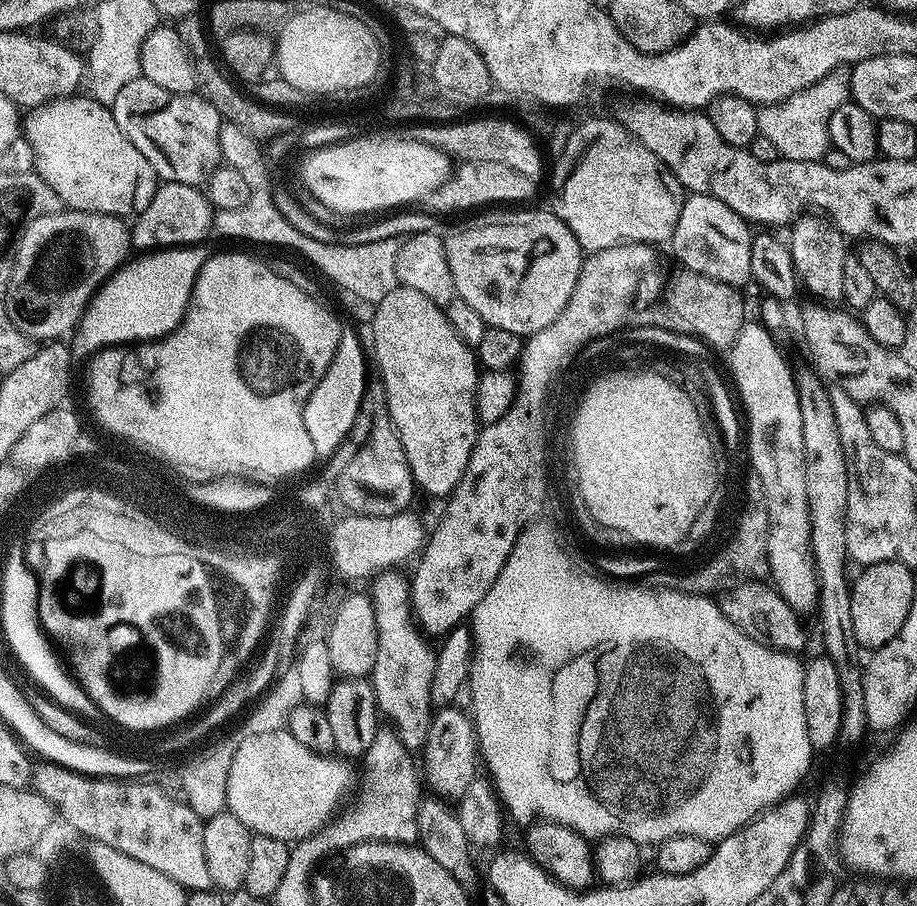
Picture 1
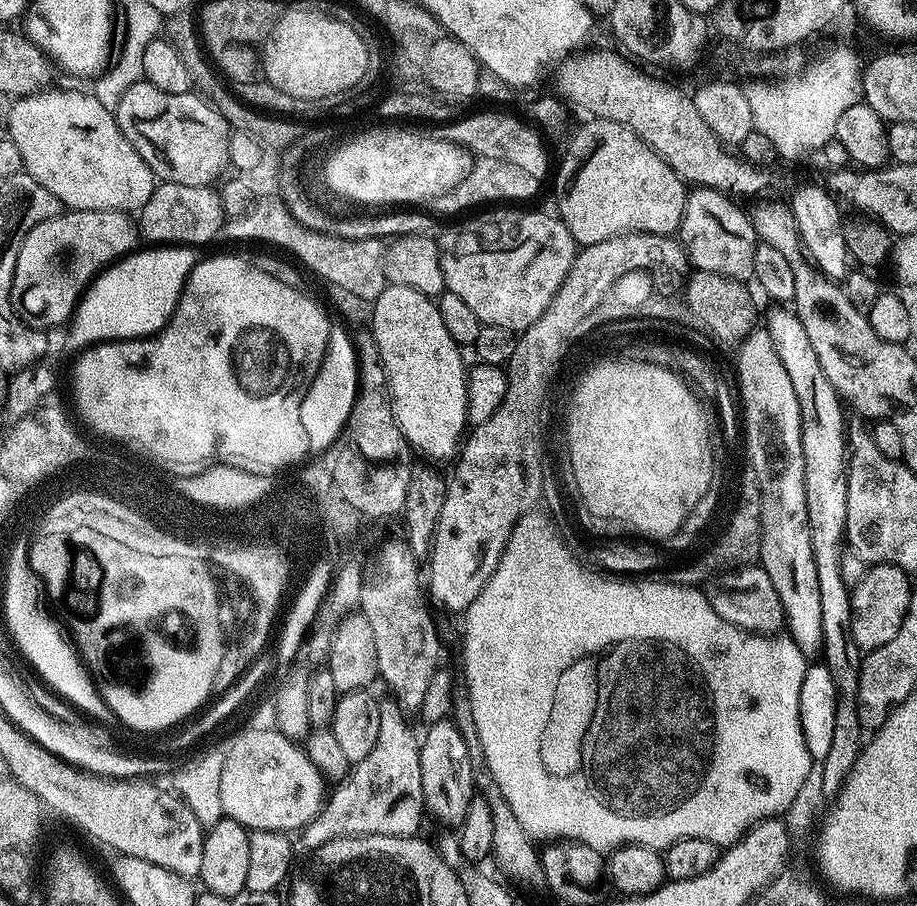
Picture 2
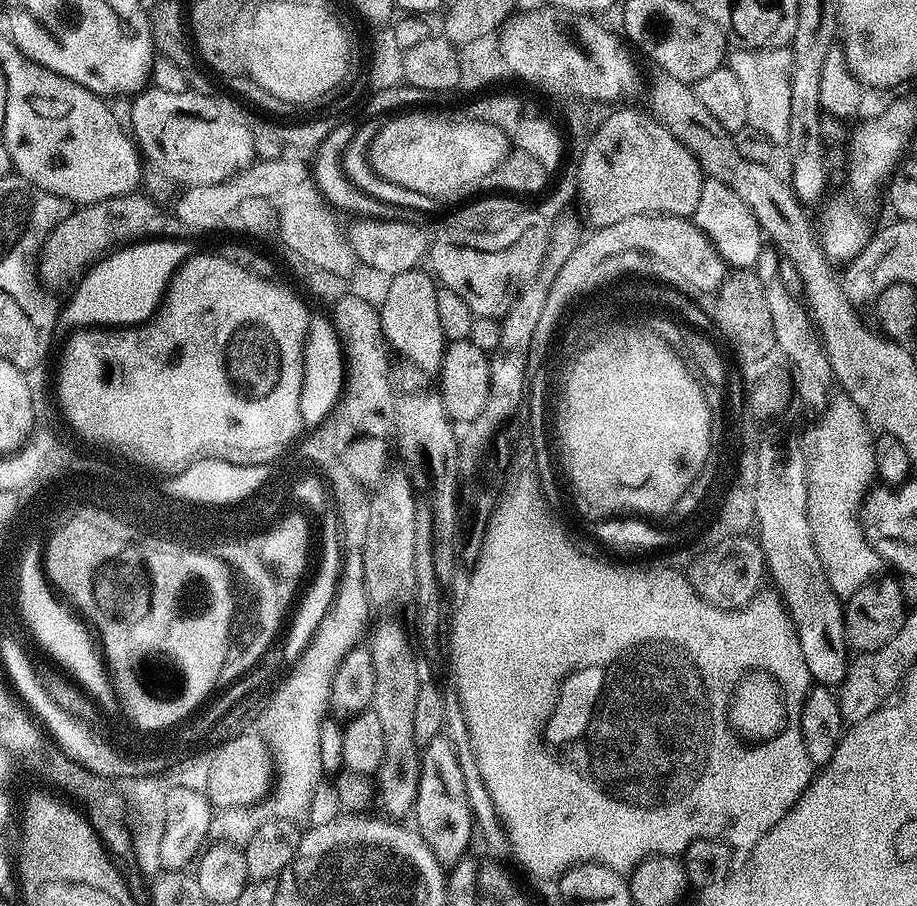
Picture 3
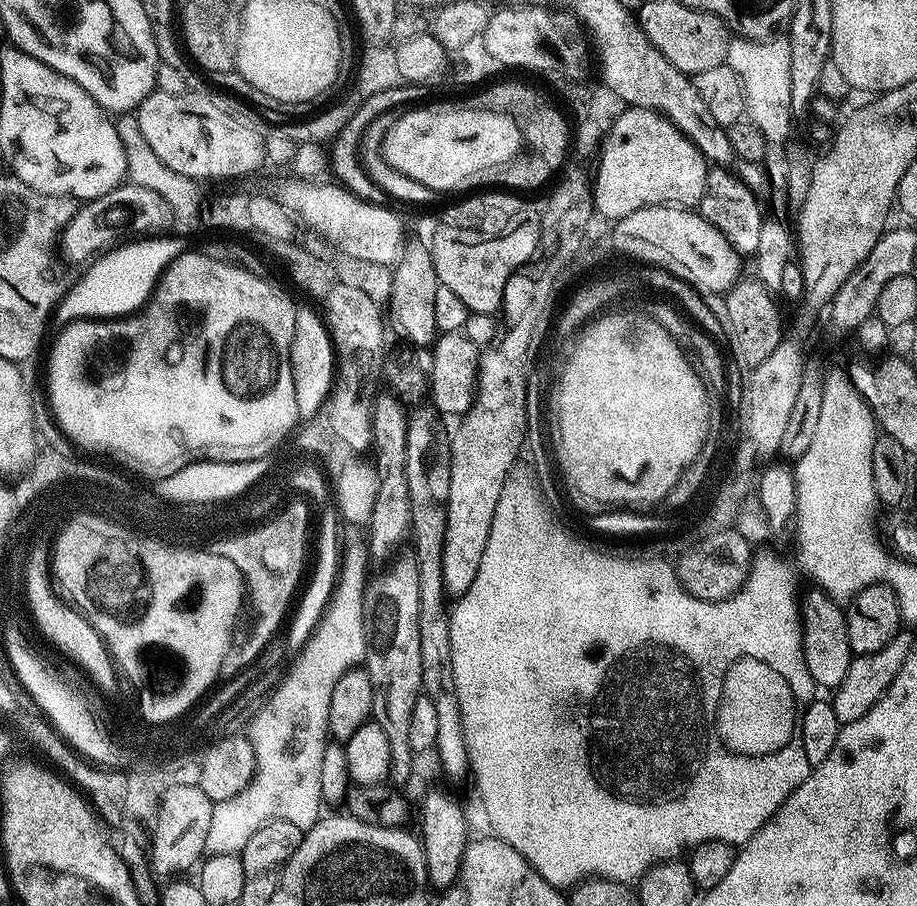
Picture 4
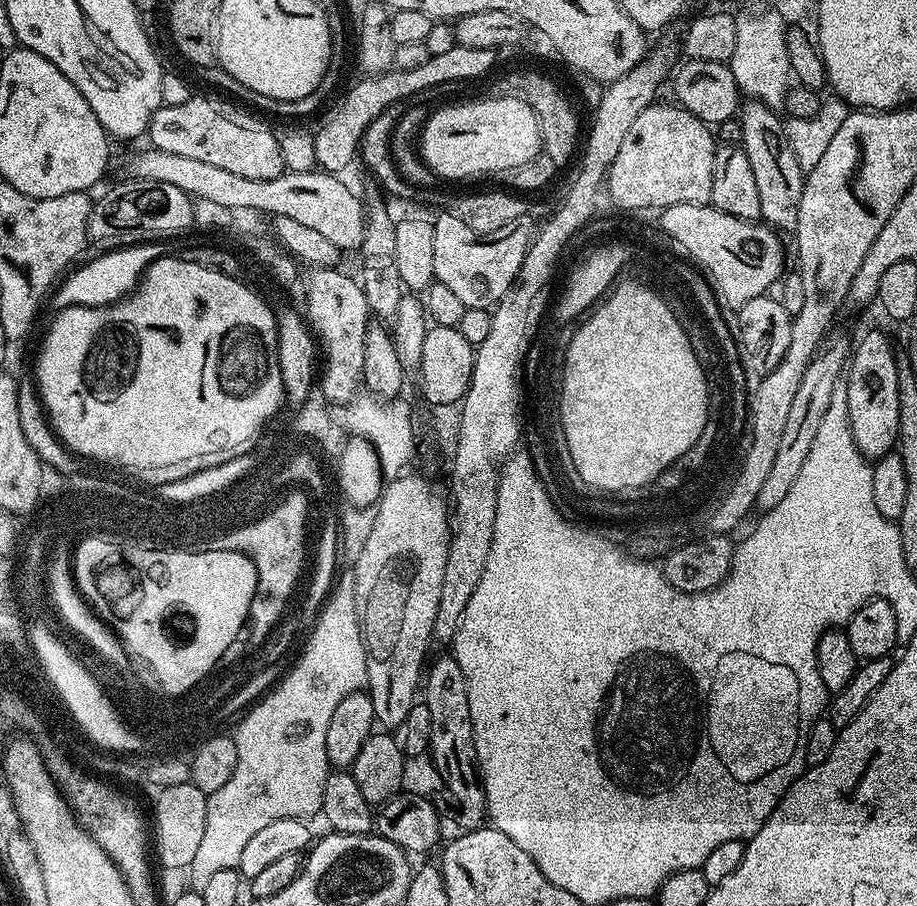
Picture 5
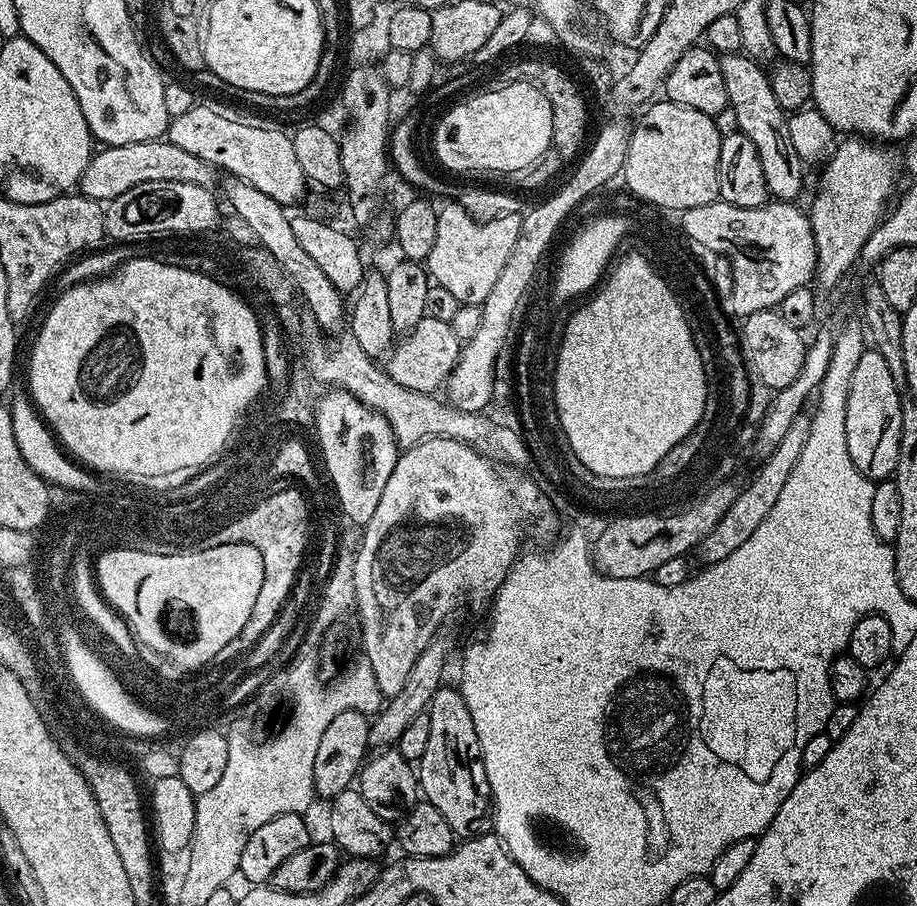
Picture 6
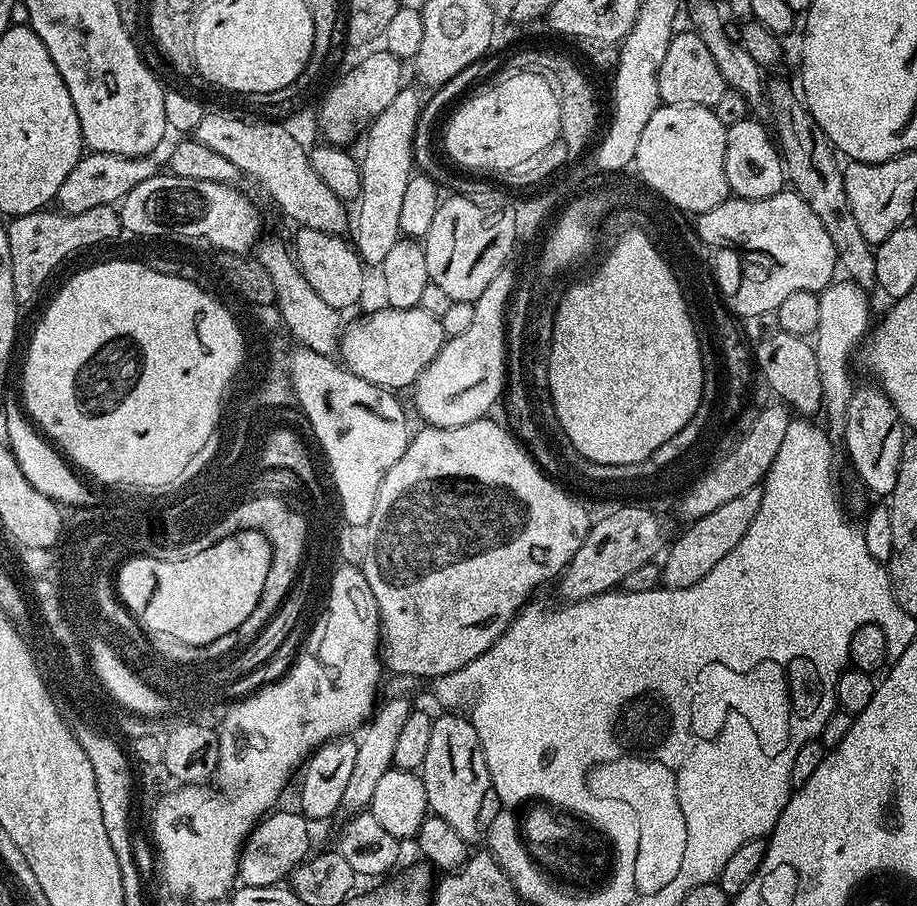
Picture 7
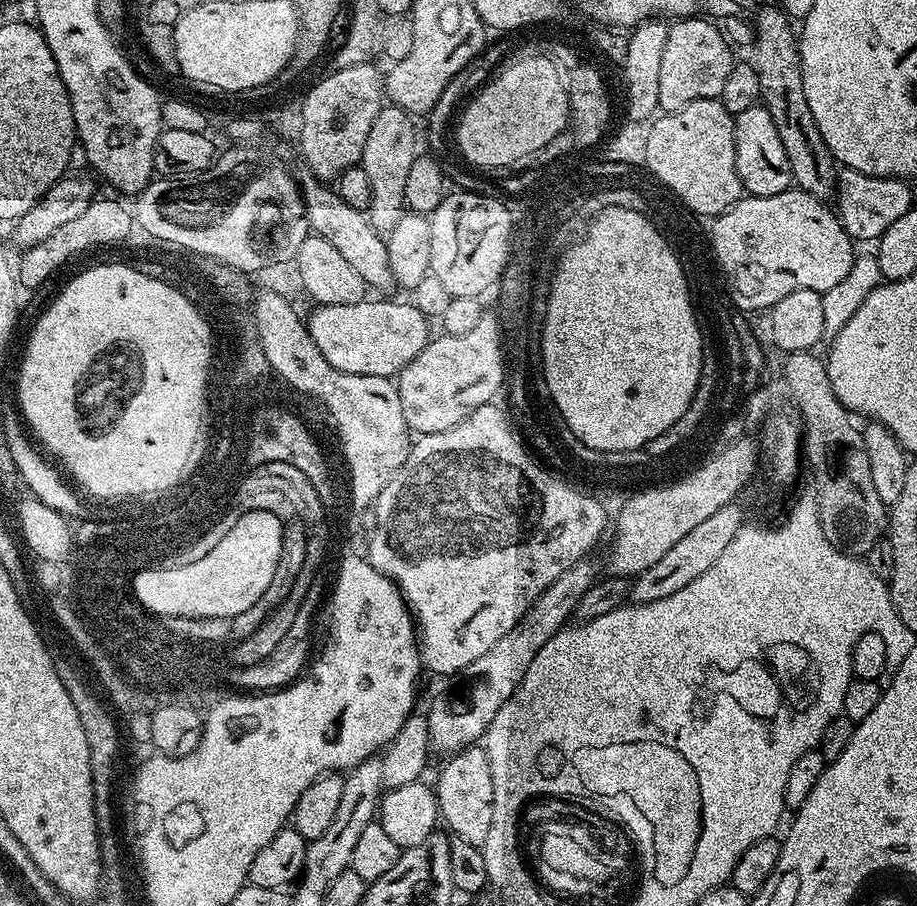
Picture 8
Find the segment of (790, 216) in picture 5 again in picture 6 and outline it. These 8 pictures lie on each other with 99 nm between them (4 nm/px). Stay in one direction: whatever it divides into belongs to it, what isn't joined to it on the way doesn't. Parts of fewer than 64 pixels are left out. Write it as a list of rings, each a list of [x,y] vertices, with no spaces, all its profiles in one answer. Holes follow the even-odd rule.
[[[743,51],[723,53],[720,56],[720,65],[722,66],[722,82],[726,82],[728,107],[732,108],[734,115],[738,117],[739,132],[746,134],[746,138],[750,138],[750,142],[754,142],[754,150],[758,150],[758,158],[762,161],[762,174],[766,174],[769,197],[780,202],[799,201],[800,191],[804,188],[806,164],[800,160],[797,151],[794,150],[793,143],[790,142],[789,127],[787,125],[789,113],[778,104],[774,91],[771,90],[769,73],[757,61],[745,56]]]

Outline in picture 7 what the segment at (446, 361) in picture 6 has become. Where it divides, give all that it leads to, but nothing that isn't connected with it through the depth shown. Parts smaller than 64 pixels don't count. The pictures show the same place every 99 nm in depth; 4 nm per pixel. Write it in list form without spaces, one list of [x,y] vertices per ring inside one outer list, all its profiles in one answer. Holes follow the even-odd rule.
[[[381,306],[377,312],[356,320],[343,329],[338,345],[339,355],[345,368],[349,368],[358,378],[374,382],[380,388],[389,390],[411,389],[417,378],[434,362],[438,350],[445,342],[442,322],[434,314],[426,314],[419,307],[396,309]]]

